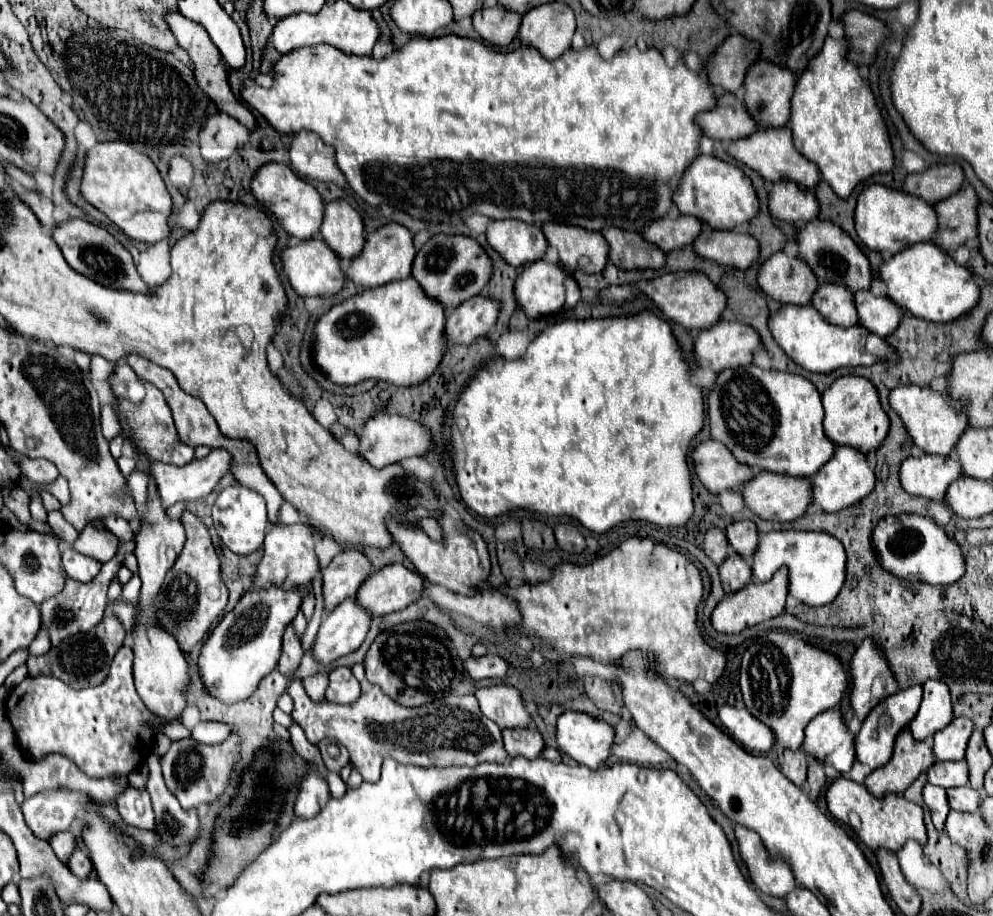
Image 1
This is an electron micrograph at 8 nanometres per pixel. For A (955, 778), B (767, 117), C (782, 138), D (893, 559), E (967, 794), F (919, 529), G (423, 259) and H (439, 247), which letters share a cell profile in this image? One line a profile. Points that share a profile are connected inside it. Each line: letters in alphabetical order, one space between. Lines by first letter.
A
B
C
D F
E
G H

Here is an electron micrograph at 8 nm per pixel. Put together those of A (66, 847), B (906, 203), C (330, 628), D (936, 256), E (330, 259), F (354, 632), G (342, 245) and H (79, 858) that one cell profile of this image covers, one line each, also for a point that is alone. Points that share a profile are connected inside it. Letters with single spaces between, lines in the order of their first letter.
A
B
C F
D
E
G
H

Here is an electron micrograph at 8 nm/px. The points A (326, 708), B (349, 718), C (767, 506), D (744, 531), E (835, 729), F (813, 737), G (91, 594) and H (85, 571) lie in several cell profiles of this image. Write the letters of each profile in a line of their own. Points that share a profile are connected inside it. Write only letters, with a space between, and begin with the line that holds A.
A B
C
D
E F
G
H

